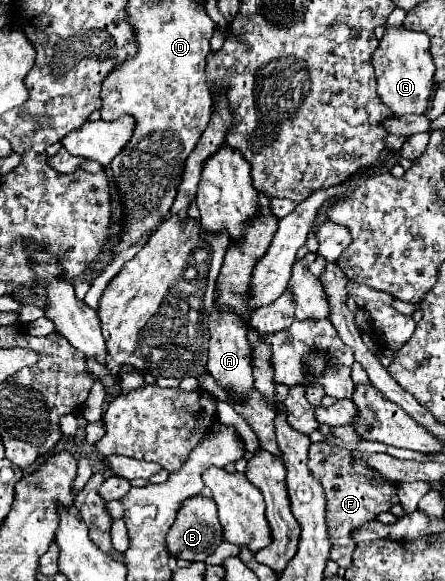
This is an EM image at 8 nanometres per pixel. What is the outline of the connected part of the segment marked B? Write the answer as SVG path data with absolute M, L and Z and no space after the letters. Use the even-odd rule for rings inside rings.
M201 495L191 497L183 503L173 527L167 533L167 549L177 559L185 559L185 561L205 561L221 541L223 541L223 529L217 519L215 501Z

